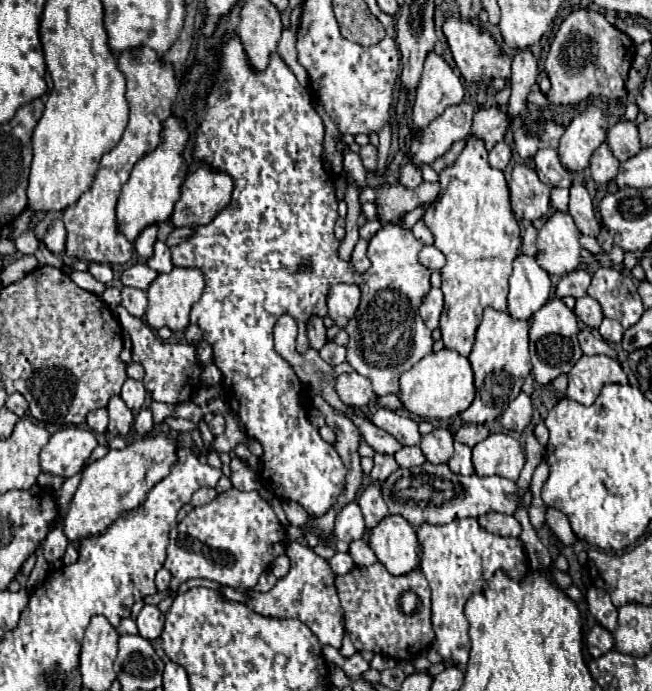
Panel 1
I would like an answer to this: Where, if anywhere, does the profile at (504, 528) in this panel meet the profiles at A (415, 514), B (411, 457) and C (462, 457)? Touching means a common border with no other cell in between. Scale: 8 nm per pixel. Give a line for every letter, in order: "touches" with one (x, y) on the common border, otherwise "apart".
A: touches (497, 512)
B: apart
C: apart

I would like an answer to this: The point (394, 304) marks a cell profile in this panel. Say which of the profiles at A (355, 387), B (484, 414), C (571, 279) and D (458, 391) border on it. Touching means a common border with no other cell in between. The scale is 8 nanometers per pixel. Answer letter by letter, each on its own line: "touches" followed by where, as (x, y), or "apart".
A: touches (367, 378)
B: apart
C: apart
D: touches (410, 368)

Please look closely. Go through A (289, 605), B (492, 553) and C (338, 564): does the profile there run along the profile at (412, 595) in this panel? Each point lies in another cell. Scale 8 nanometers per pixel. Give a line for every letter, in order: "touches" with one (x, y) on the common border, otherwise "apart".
A: touches (339, 602)
B: touches (430, 604)
C: touches (344, 574)

